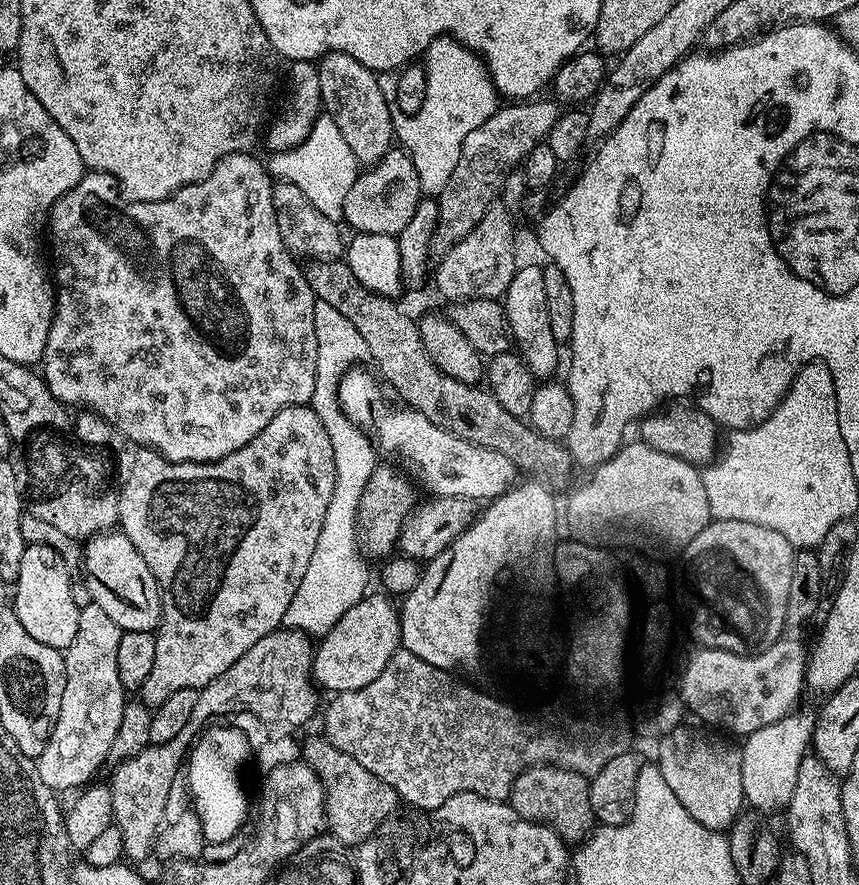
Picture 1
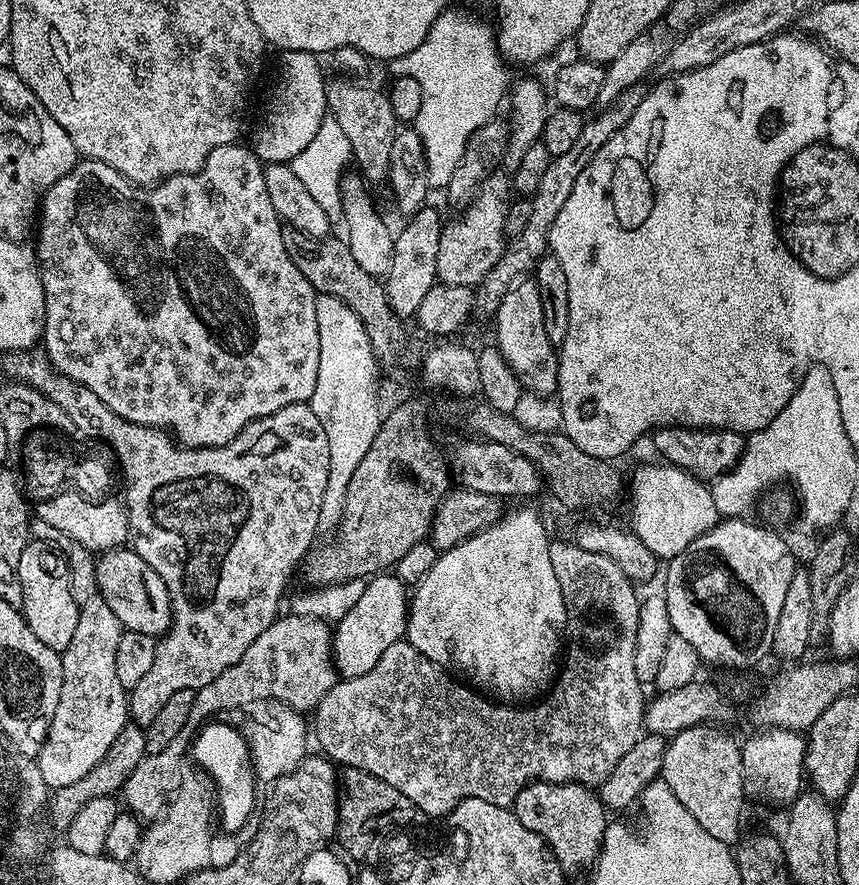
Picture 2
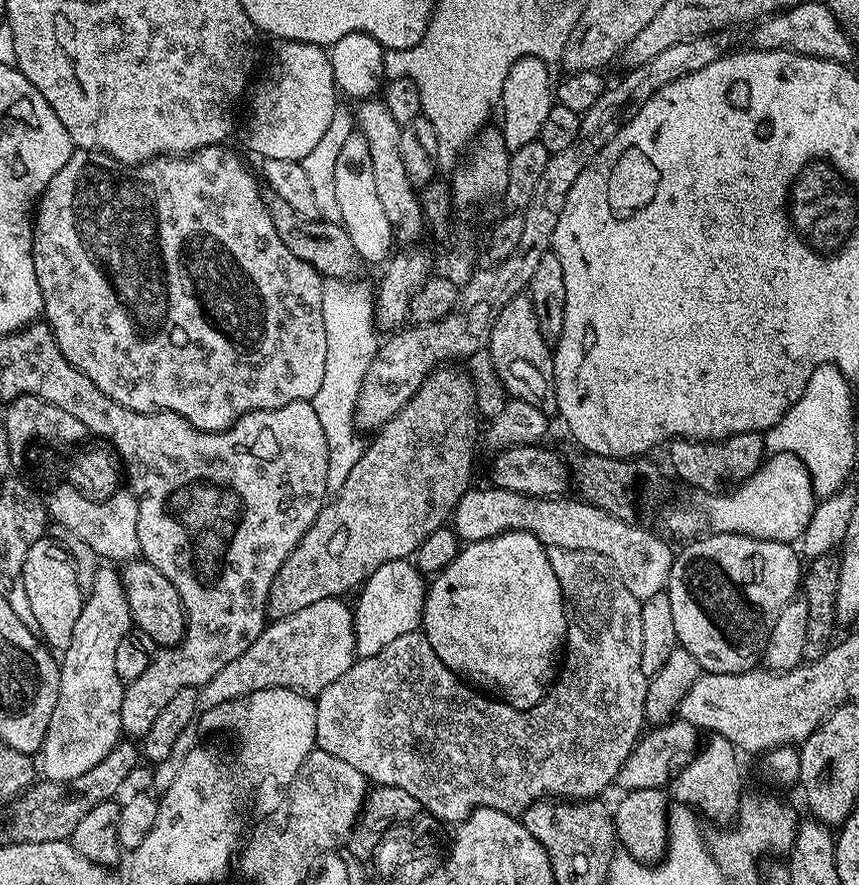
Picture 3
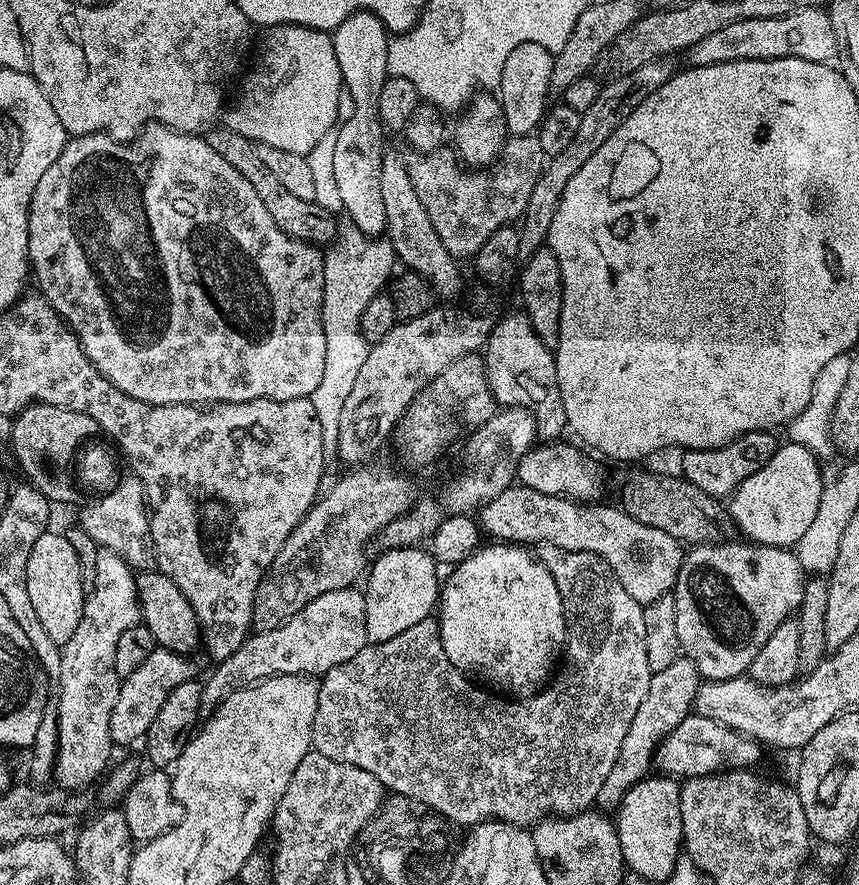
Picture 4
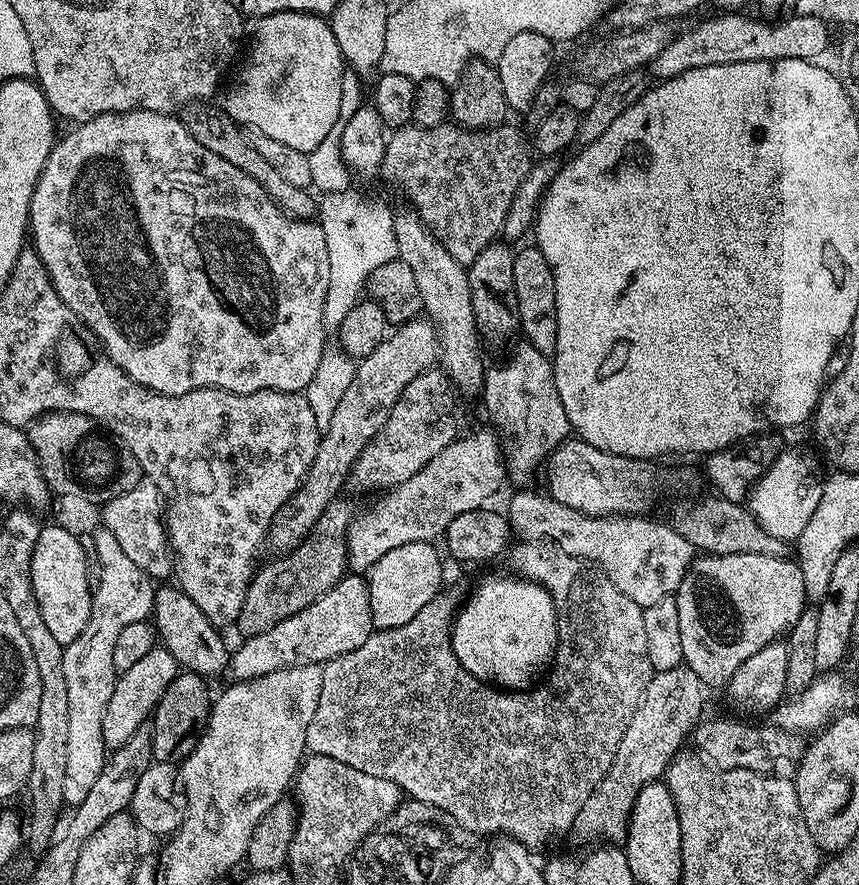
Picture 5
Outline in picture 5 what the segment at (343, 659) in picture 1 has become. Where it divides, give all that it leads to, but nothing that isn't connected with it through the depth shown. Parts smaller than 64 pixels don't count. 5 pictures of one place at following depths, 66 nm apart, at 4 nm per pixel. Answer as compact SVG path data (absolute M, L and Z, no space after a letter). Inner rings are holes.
M423 540L410 542L407 546L397 546L390 550L390 554L382 554L382 558L374 562L374 566L366 573L373 629L393 628L410 622L410 618L414 618L414 614L418 614L426 602L440 595L440 583L444 580L440 556L442 557L441 549L435 543Z

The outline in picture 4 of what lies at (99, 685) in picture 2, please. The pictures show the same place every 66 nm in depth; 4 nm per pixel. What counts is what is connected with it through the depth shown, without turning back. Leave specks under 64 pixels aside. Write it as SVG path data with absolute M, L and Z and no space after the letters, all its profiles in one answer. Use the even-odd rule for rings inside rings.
M97 548L96 561L94 562L94 582L90 586L90 591L87 593L84 609L82 610L82 622L78 622L78 630L74 630L74 638L70 638L70 642L66 642L62 646L62 674L58 681L60 687L60 698L56 700L58 712L58 754L56 755L56 770L54 780L59 787L65 790L84 790L89 786L95 785L109 771L110 763L108 759L112 756L114 745L112 735L110 734L110 714L114 714L114 702L118 702L118 690L120 689L122 678L118 674L118 670L114 670L114 654L118 646L118 637L126 630L130 630L130 626L141 623L140 618L140 599L138 598L138 590L136 589L137 573L132 565L126 563L118 553L114 550L106 550L105 548Z

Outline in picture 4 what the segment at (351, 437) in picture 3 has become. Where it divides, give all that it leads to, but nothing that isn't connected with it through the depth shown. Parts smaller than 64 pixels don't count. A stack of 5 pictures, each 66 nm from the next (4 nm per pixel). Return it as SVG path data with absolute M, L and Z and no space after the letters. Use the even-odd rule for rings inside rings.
M350 222L345 223L337 231L334 243L324 252L324 293L322 294L322 330L326 334L326 366L322 370L322 378L318 382L318 390L310 398L314 406L314 414L318 414L318 422L322 422L322 438L324 439L325 453L336 452L338 442L338 417L342 414L342 406L350 395L350 389L358 379L358 370L362 370L362 362L366 362L369 350L368 339L360 328L360 319L370 306L374 297L381 295L384 283L389 283L393 275L392 267L397 267L396 251L387 238L373 238L358 230Z

